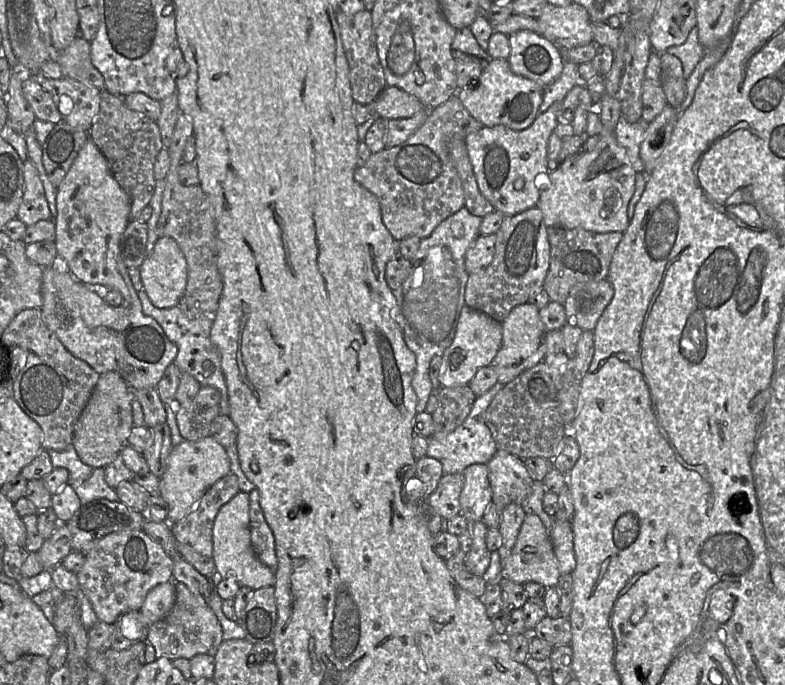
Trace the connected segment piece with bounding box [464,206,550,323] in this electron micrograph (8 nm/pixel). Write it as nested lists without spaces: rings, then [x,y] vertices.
[[[538,206],[515,215],[505,215],[496,233],[492,262],[479,272],[469,273],[465,287],[465,305],[501,323],[515,306],[528,303],[531,295],[544,289],[543,283],[550,263],[547,228]]]

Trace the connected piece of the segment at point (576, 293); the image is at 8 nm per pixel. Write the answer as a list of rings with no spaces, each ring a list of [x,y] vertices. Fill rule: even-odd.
[[[607,278],[575,285],[563,303],[567,322],[593,331],[613,295],[614,289]]]

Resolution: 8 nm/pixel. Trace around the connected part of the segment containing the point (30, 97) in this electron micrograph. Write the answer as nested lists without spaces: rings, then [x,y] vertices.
[[[27,74],[22,82],[23,94],[30,104],[35,117],[58,124],[64,120],[53,96],[46,91],[39,81],[38,74]]]

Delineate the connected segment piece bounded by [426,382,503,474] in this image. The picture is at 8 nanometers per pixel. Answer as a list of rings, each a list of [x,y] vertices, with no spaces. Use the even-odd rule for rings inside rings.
[[[497,382],[486,393],[477,396],[463,423],[448,433],[444,438],[427,438],[428,449],[426,456],[440,461],[444,474],[462,473],[466,467],[472,464],[487,464],[497,452],[497,445],[492,437],[490,429],[483,421],[478,420],[478,416],[487,409],[495,395],[502,389],[502,387],[503,384]]]

